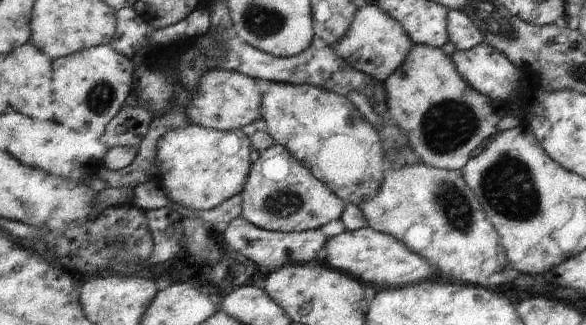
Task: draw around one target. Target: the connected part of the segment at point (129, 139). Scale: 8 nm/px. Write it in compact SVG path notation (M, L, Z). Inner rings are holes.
M123 106L99 139L109 149L116 146L137 147L148 131L153 117L146 107Z

